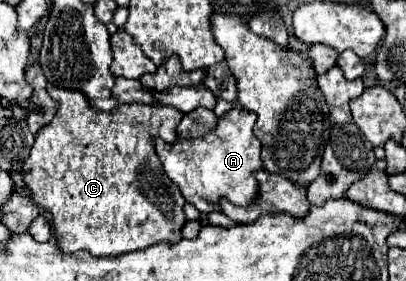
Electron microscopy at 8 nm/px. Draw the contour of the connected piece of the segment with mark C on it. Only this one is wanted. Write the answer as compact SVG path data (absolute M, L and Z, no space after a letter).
M48 86L48 94L60 102L60 108L52 122L38 132L30 156L22 164L22 178L32 192L32 200L52 214L56 246L62 252L86 250L92 256L120 256L158 242L180 242L182 228L188 222L182 210L186 200L166 178L154 150L154 138L174 144L182 112L160 104L120 104L112 112L94 112L82 92Z

